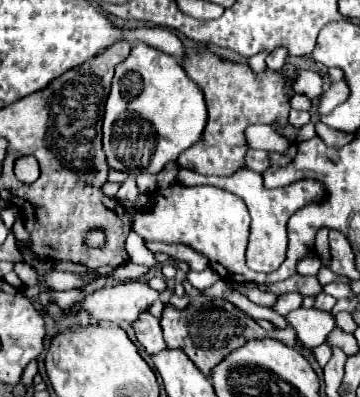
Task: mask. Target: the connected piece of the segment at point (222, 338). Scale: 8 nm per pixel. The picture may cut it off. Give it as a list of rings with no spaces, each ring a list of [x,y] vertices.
[[[191,292],[191,302],[185,310],[165,306],[161,316],[161,330],[167,348],[183,350],[207,378],[211,378],[211,368],[215,368],[215,364],[219,364],[223,356],[229,356],[235,348],[241,348],[249,340],[273,336],[275,340],[289,344],[289,348],[297,346],[297,336],[291,326],[287,326],[285,330],[263,330],[251,316],[247,316],[225,298],[207,298],[201,292]]]

